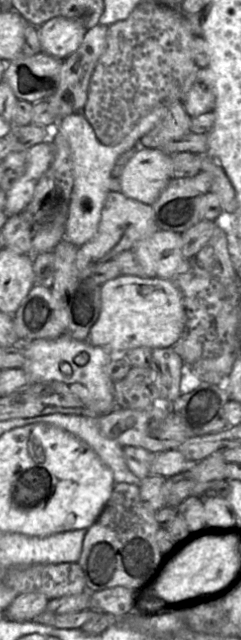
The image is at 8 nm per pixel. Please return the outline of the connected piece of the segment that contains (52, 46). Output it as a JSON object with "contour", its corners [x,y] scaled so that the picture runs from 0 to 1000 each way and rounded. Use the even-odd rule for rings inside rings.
{"contour":[[[237,25],[158,42],[174,81],[270,92],[336,70],[361,45],[328,34]]]}

